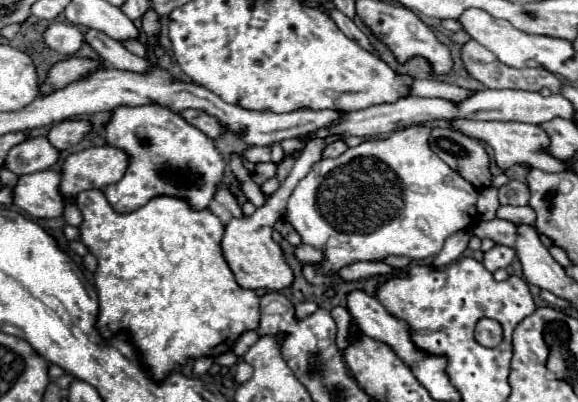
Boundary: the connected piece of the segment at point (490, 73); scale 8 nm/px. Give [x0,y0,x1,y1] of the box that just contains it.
[462,39,562,93]

